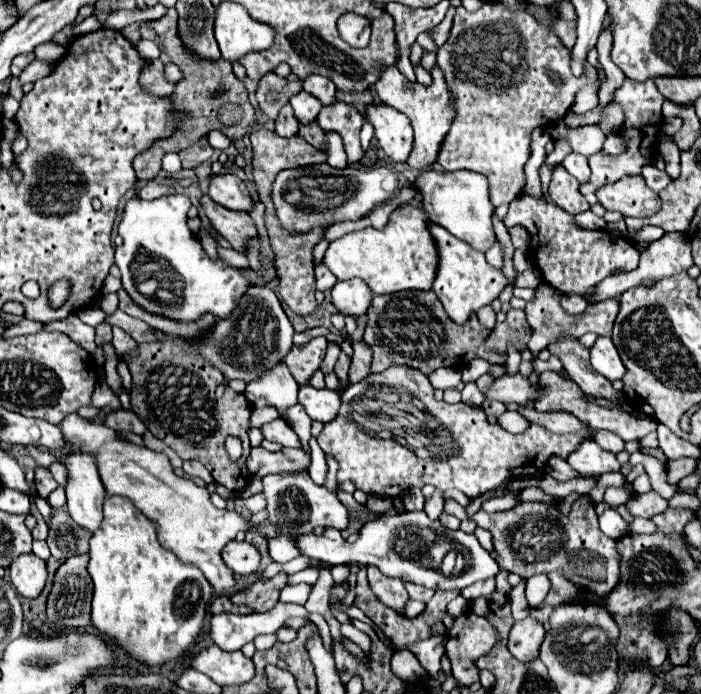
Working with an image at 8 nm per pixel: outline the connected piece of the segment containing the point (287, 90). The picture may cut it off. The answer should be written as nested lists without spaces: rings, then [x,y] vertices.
[[[267,72],[261,80],[259,80],[259,86],[257,86],[257,92],[255,92],[255,98],[259,102],[259,108],[271,118],[275,120],[275,116],[279,114],[279,108],[283,104],[289,102],[289,98],[301,90],[301,84],[295,80],[295,82],[289,82],[287,78],[281,78],[277,76],[275,72]]]

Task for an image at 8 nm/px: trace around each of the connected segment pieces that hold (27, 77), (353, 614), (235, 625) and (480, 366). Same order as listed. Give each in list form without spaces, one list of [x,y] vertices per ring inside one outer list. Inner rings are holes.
[[[33,60],[33,62],[19,74],[19,82],[35,82],[35,80],[47,76],[47,72],[51,72],[51,62]]]
[[[337,603],[330,607],[330,611],[333,614],[336,610],[340,610],[345,612],[350,618],[358,619],[362,622],[369,624],[372,628],[376,629],[375,624],[372,622],[370,618],[368,618],[364,612],[362,612],[359,608],[357,608],[354,604],[351,606],[344,606],[340,603]]]
[[[277,602],[271,610],[263,614],[213,614],[211,636],[215,644],[227,652],[239,650],[247,642],[253,642],[259,634],[275,634],[287,618],[305,618],[305,608],[301,604]]]
[[[475,358],[471,360],[461,372],[463,372],[463,382],[471,382],[471,380],[477,380],[481,374],[489,372],[491,364],[487,364],[487,360],[481,360],[481,358]]]

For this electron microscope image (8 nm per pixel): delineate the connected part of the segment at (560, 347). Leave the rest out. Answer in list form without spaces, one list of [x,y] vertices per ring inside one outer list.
[[[563,336],[557,342],[551,342],[549,352],[561,360],[563,370],[585,394],[621,402],[621,398],[619,398],[617,390],[613,390],[611,382],[605,376],[599,376],[591,368],[587,348],[575,336]]]

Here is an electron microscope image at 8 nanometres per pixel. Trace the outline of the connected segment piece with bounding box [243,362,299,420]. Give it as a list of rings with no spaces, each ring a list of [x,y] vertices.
[[[281,362],[271,372],[259,376],[245,388],[245,398],[253,408],[273,406],[283,420],[287,420],[287,410],[297,404],[297,390],[299,384],[287,372],[287,366]]]

